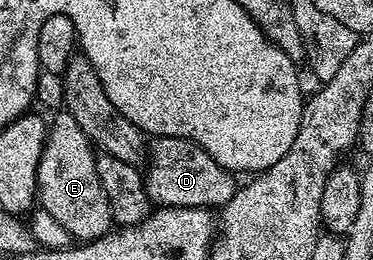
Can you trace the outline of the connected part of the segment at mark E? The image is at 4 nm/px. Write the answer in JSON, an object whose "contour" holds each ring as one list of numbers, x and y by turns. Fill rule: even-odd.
{"contour":[[60,111,55,122,50,122,49,136,36,171,37,201,41,208,61,223,68,235,80,237,78,240,83,243,104,236,113,225,111,208,95,166,96,160,96,150,85,131,81,131,77,119,73,119,69,112]]}

